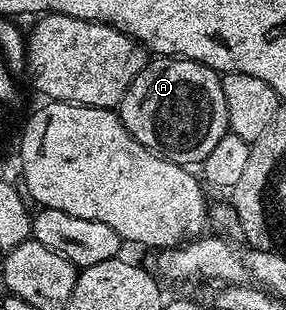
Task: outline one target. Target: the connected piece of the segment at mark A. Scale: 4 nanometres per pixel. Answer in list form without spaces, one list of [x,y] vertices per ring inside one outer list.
[[[157,57],[146,62],[145,67],[131,81],[127,93],[121,98],[119,114],[123,125],[143,144],[146,151],[153,151],[170,159],[172,163],[199,165],[211,153],[211,148],[229,131],[227,121],[227,101],[223,101],[221,75],[207,65],[190,59]]]

